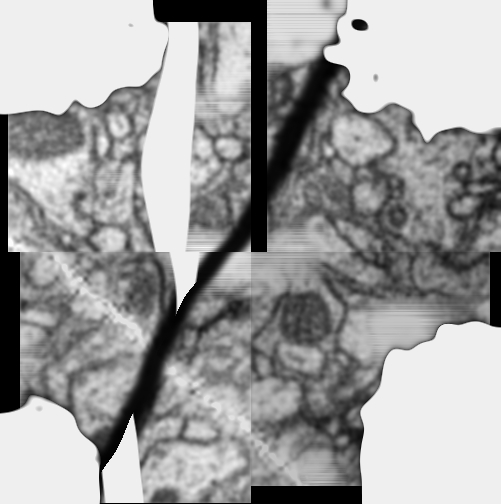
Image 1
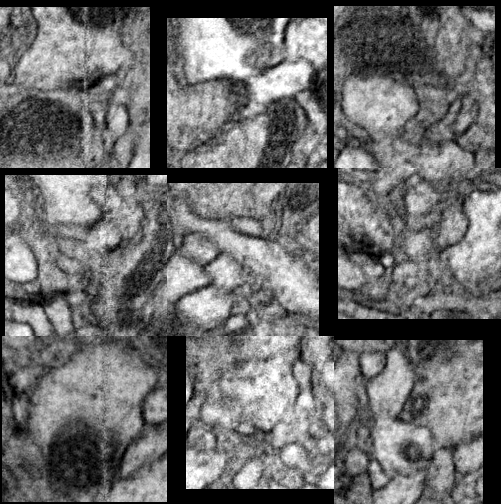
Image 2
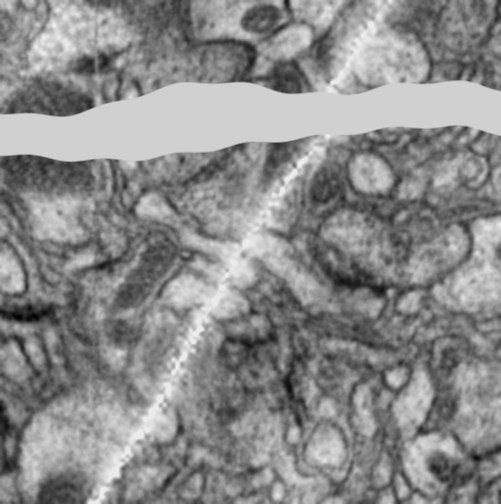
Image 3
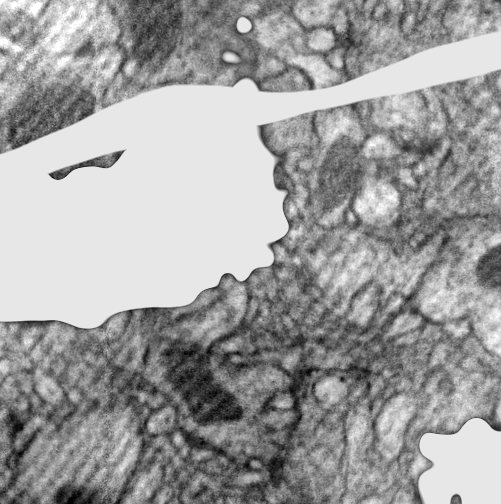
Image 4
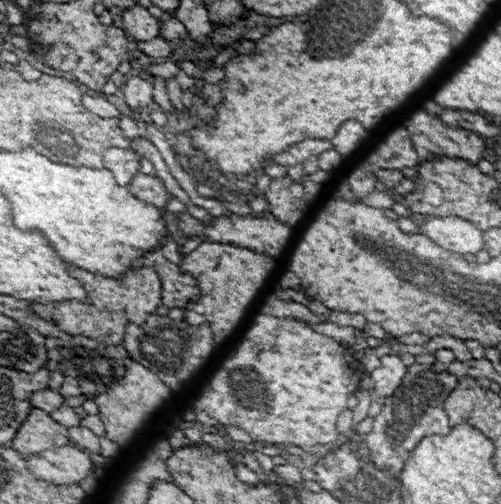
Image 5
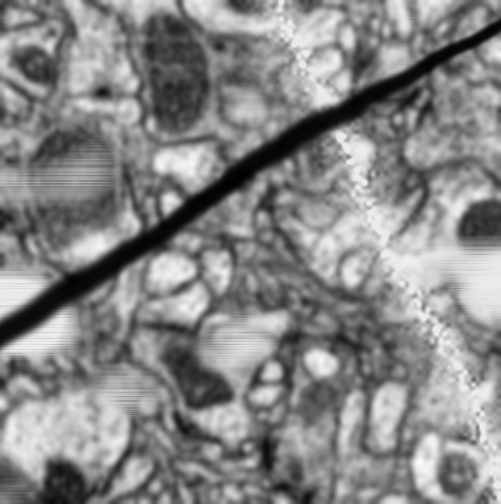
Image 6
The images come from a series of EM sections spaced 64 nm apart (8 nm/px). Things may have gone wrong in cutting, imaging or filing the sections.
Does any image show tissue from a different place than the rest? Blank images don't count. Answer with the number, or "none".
5

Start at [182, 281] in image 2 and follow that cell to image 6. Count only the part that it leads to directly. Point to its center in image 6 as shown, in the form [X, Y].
[171, 270]

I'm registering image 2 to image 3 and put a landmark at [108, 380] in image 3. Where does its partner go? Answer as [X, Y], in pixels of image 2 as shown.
[117, 352]

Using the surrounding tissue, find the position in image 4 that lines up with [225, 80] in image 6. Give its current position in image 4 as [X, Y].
[200, 16]

